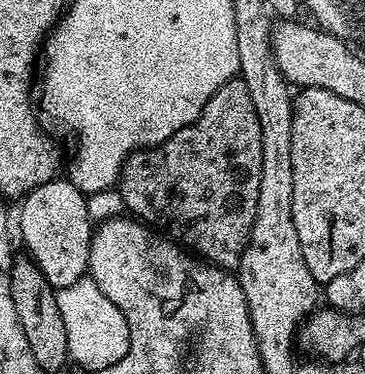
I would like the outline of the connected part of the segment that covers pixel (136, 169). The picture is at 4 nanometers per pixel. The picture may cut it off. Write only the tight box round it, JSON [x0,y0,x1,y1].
[118,75,262,270]

